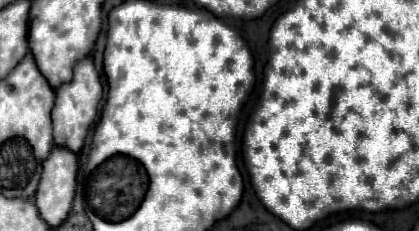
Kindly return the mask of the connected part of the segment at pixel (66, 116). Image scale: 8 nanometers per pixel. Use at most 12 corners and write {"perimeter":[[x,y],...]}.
{"perimeter":[[92,59],[56,89],[54,145],[78,153],[98,113]]}

